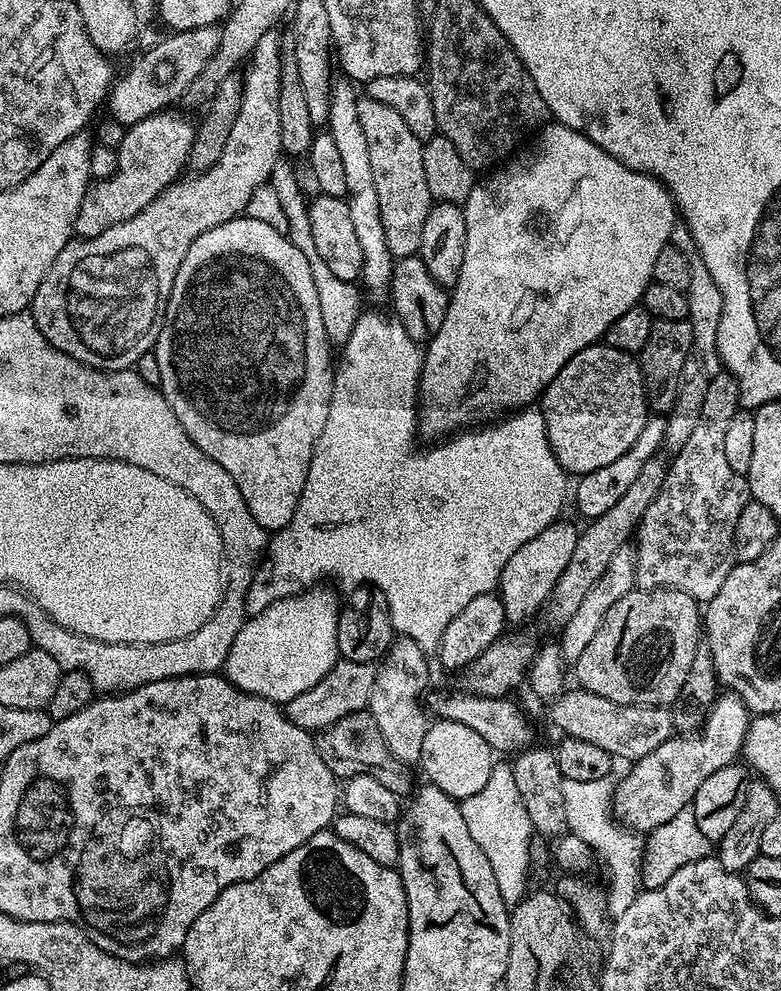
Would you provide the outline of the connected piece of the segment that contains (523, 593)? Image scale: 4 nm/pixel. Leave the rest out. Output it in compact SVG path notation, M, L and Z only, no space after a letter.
M561 518L551 524L542 534L534 534L526 546L518 546L514 554L510 554L510 562L500 575L498 595L504 607L504 619L509 625L520 626L523 620L539 613L548 602L548 596L554 590L554 582L566 570L566 562L570 562L570 554L574 554L574 546L580 533L577 525L567 524L567 519Z

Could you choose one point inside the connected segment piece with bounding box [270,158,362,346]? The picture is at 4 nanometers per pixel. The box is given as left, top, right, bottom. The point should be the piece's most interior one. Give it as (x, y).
(339, 299)

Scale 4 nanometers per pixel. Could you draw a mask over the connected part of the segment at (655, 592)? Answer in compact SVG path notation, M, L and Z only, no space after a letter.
M646 588L643 590L633 590L627 592L622 598L618 598L618 602L614 602L614 606L610 606L610 610L606 614L606 618L602 618L602 626L598 626L598 630L594 630L594 638L590 638L586 650L582 650L582 658L574 661L576 668L575 683L581 688L585 688L590 694L598 694L598 698L608 698L610 702L618 702L619 704L658 704L661 706L671 706L678 698L682 684L686 680L686 674L690 671L690 662L693 661L696 649L701 645L702 638L702 608L696 599L690 594L686 594L677 588Z

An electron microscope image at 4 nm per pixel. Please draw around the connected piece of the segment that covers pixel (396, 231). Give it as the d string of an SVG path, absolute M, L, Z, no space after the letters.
M366 94L358 99L358 122L362 122L366 146L370 150L370 170L374 170L378 210L382 210L389 252L393 258L417 255L422 242L422 226L426 226L428 211L434 203L423 170L423 143L395 110L382 106L382 102L374 102L374 98Z

